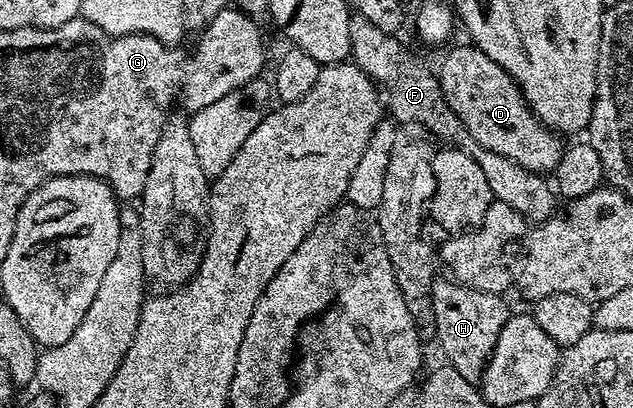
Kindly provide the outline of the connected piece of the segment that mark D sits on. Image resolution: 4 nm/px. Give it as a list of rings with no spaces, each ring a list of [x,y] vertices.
[[[464,44],[455,46],[435,69],[442,99],[461,120],[474,146],[503,155],[528,172],[548,174],[561,158],[562,138],[534,117],[520,88],[497,63],[487,59],[476,45]]]

